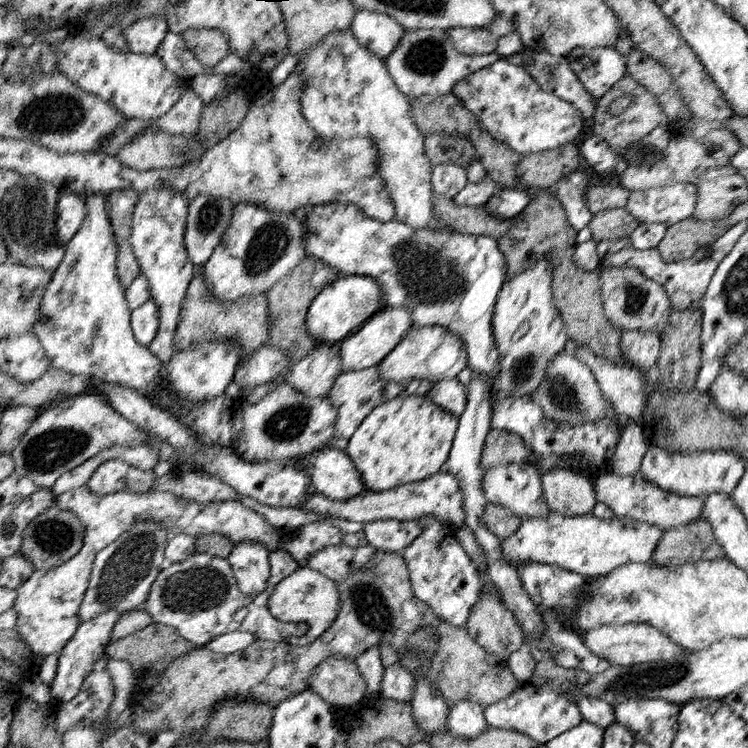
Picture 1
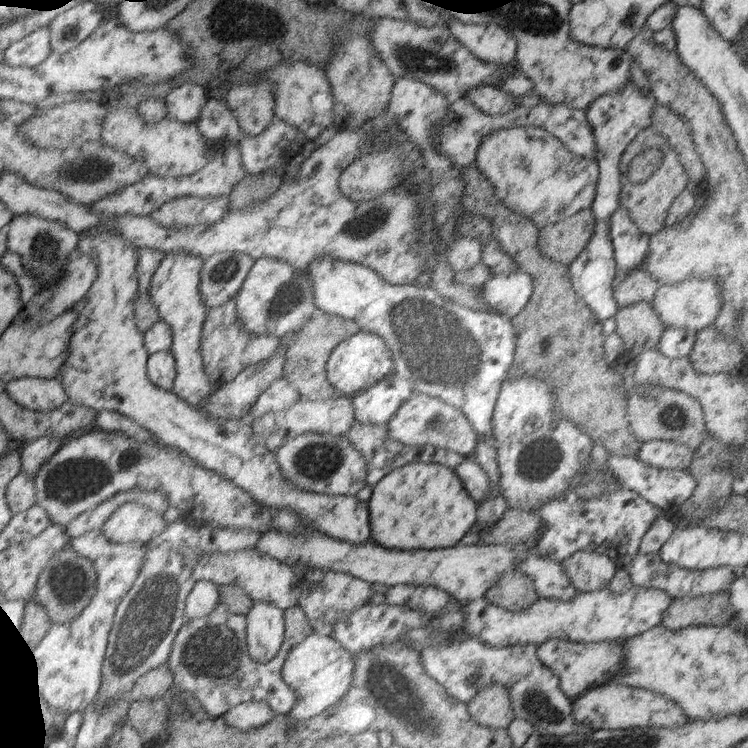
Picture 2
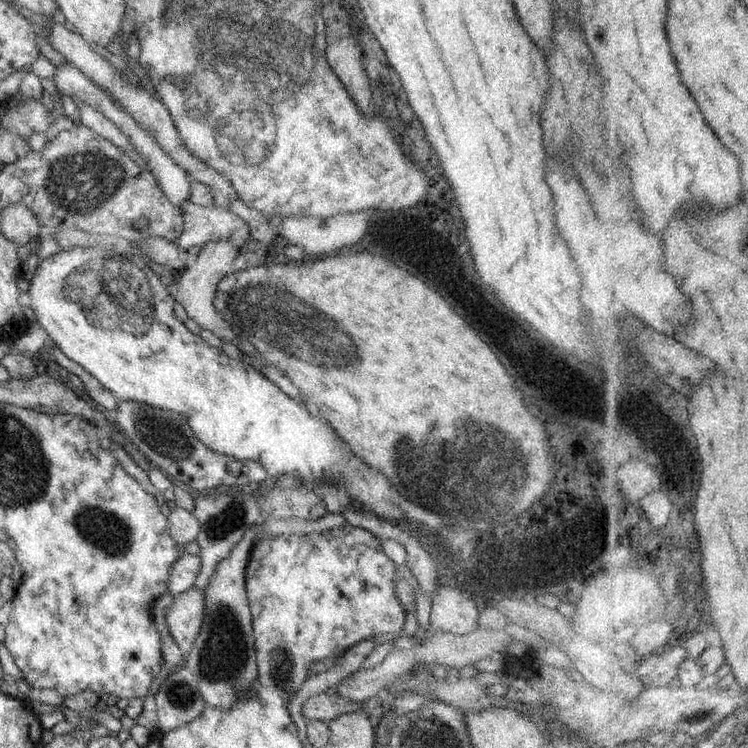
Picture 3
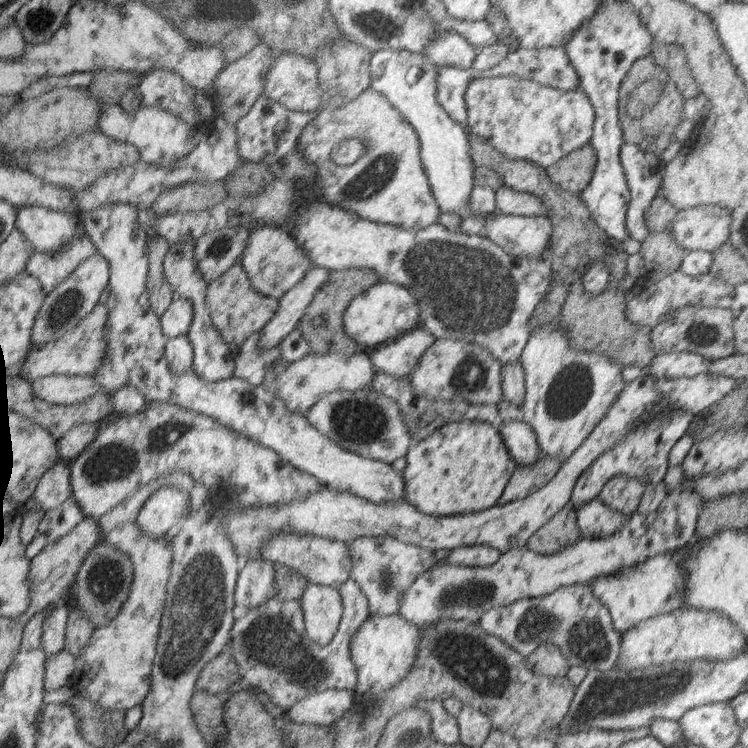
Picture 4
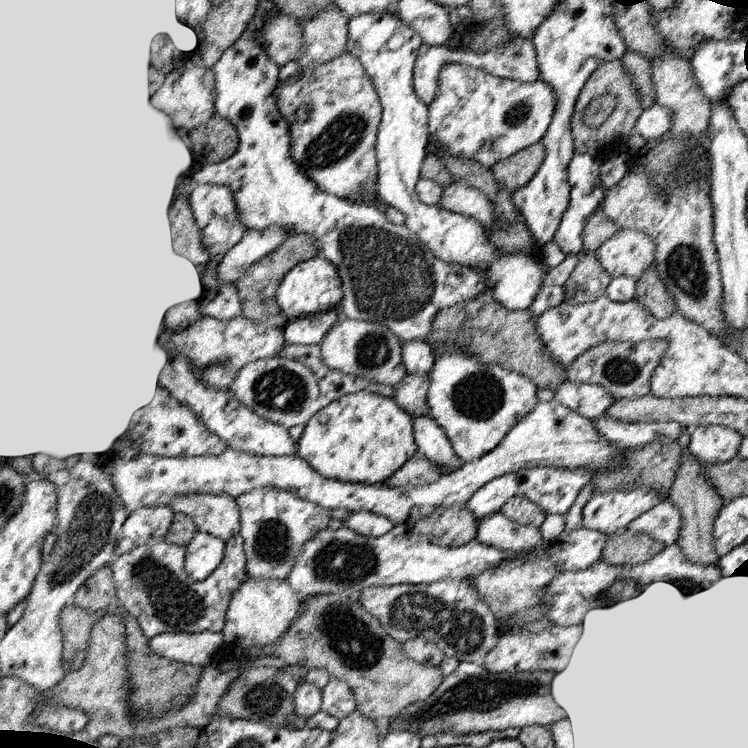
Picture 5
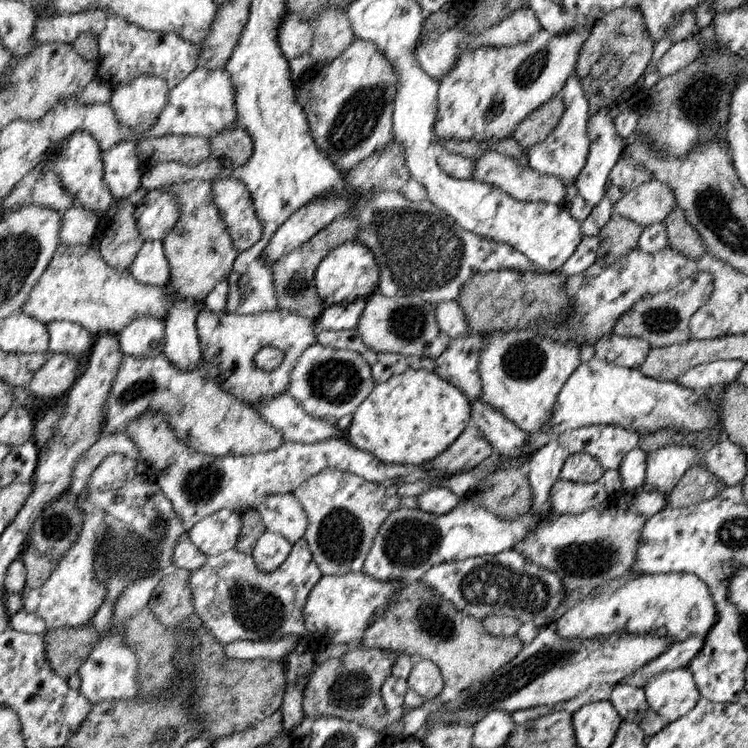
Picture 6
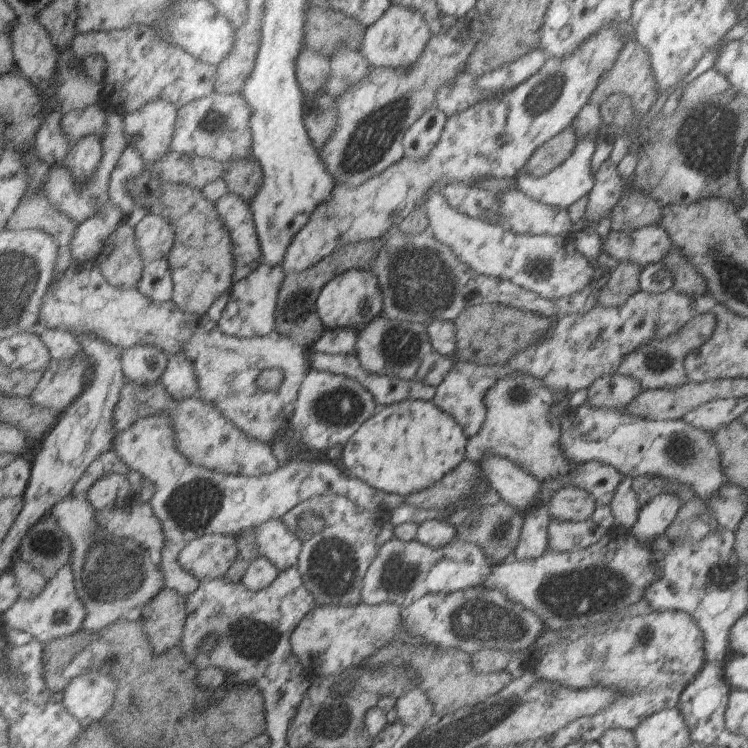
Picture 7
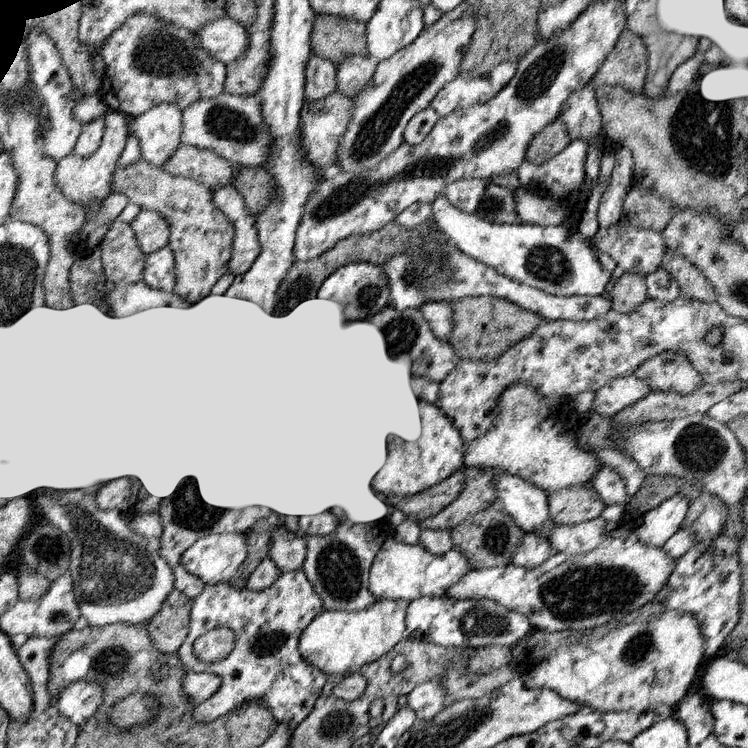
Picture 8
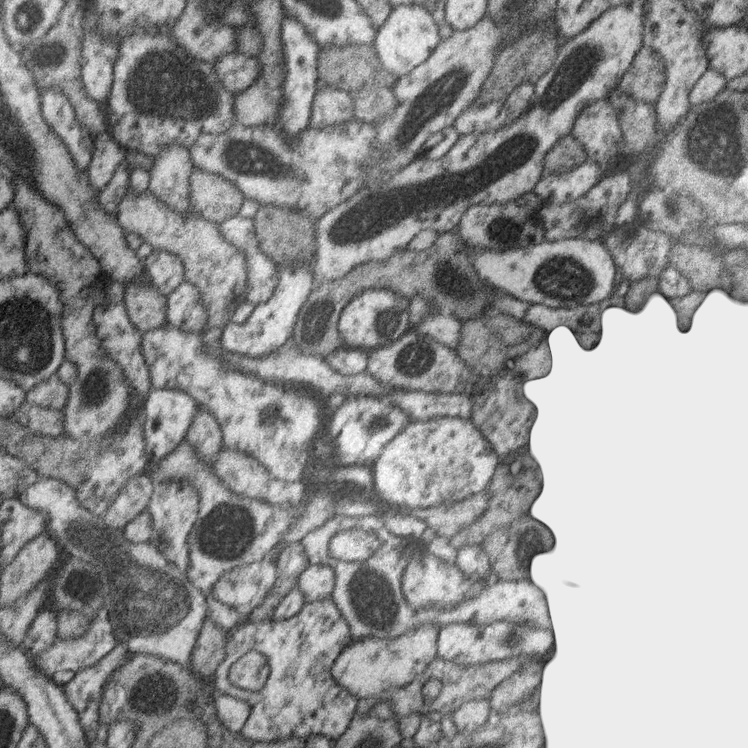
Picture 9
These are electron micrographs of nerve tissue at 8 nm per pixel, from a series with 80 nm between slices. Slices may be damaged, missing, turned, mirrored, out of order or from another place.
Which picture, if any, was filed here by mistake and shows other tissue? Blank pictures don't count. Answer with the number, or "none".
3

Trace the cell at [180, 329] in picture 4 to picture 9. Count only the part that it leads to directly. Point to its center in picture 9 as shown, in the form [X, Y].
[185, 310]

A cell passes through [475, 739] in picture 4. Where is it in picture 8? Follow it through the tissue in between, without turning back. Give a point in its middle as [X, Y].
[429, 699]

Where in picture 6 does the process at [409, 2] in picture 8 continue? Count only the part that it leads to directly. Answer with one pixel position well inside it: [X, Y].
[547, 234]

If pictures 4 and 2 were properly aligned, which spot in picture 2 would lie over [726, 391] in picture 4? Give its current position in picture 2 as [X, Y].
[700, 490]

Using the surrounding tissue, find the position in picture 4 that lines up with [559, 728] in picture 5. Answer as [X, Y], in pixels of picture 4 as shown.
[693, 721]

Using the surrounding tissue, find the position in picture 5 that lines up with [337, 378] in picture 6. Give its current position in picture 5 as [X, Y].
[291, 390]

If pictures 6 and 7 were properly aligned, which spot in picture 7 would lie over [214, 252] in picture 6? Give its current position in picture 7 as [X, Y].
[215, 273]

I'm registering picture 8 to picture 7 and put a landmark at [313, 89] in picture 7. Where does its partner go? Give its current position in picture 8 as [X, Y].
[315, 87]

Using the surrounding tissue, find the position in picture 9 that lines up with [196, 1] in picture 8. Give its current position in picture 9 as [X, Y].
[194, 31]

